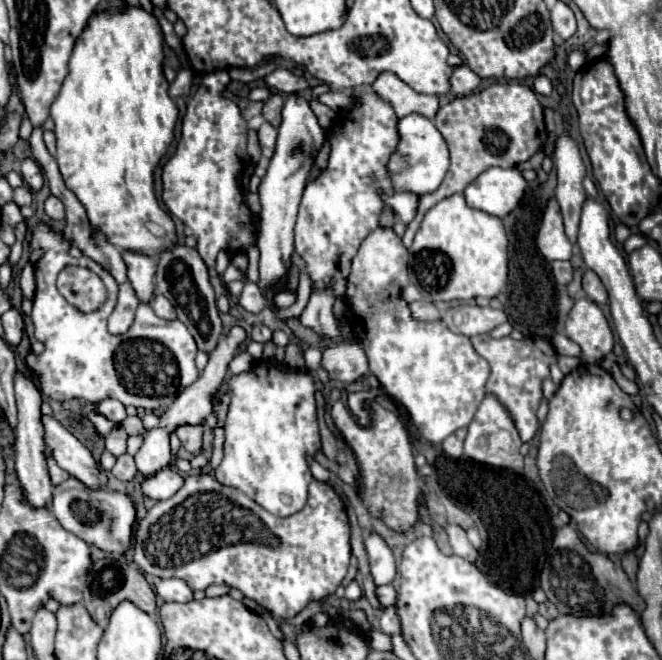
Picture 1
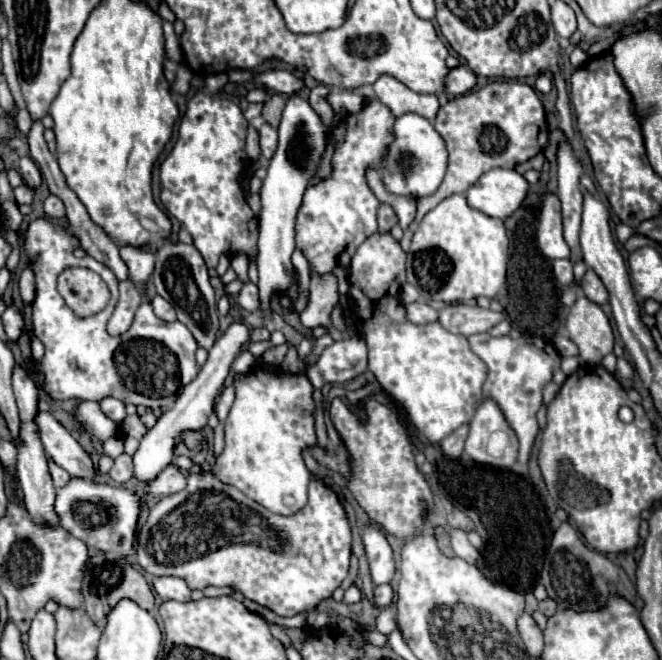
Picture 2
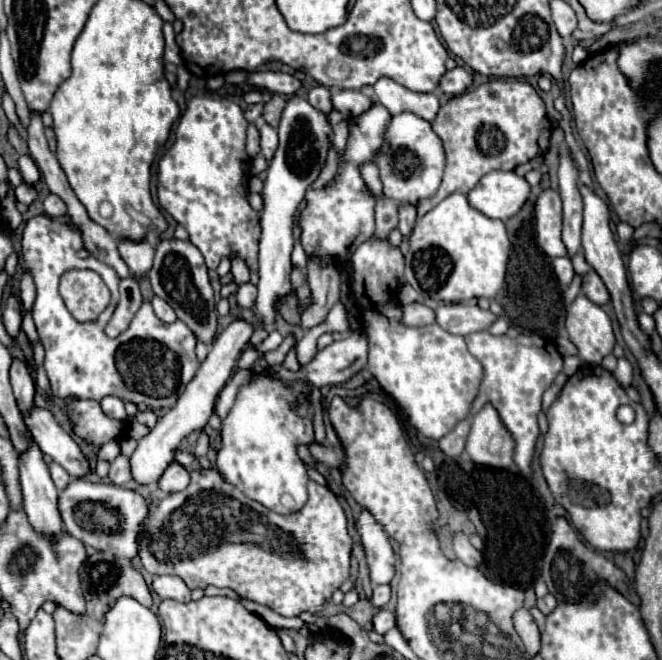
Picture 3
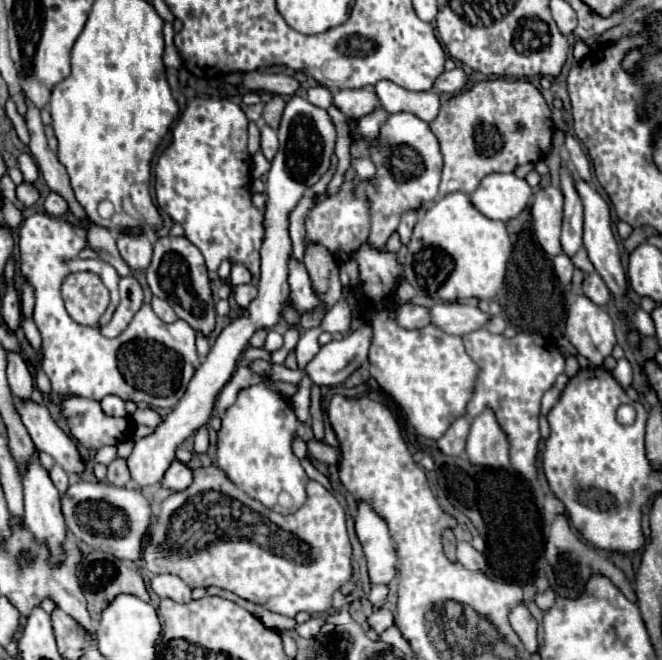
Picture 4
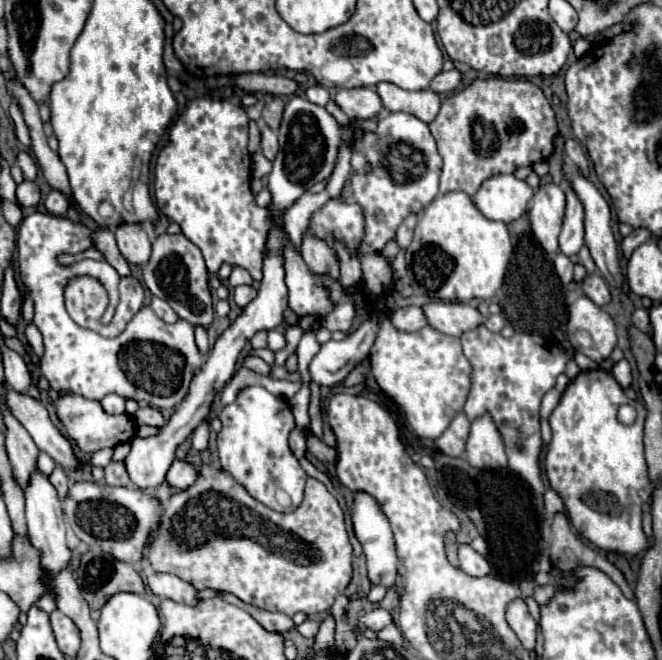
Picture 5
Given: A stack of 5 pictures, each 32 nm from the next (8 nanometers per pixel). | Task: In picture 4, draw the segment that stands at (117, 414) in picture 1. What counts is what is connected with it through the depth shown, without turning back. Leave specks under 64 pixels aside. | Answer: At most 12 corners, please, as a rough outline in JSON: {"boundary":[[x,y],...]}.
{"boundary":[[114,394],[102,398],[102,410],[110,416],[126,414],[124,400]]}

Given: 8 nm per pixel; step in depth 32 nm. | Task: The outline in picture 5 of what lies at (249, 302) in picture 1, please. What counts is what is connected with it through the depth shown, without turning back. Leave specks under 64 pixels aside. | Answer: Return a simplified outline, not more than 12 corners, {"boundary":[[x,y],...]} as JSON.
{"boundary":[[238,286],[234,290],[236,304],[244,308],[254,300],[252,286]]}

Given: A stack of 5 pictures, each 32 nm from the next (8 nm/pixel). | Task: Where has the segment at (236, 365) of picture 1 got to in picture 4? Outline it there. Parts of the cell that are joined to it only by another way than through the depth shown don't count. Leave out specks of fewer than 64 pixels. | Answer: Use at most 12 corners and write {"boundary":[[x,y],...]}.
{"boundary":[[248,348],[242,358],[242,366],[248,366],[252,358],[270,362],[270,352],[264,348]]}

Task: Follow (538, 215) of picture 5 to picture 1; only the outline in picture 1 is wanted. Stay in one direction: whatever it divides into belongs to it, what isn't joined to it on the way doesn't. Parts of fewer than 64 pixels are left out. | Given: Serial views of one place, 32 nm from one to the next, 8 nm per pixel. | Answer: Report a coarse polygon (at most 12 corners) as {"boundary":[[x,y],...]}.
{"boundary":[[560,204],[544,208],[536,244],[546,260],[570,260]]}

